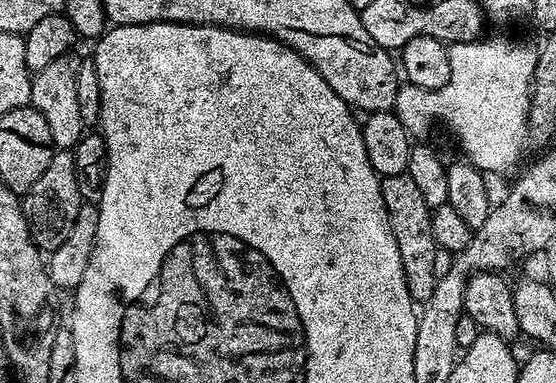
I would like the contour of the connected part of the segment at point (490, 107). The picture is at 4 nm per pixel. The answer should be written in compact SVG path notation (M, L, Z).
M487 38L452 44L449 47L451 81L438 91L408 86L405 112L406 127L413 137L427 134L429 122L441 118L465 150L464 158L482 173L509 171L521 159L517 119L525 119L530 114L530 92L538 56L536 50L521 43Z

